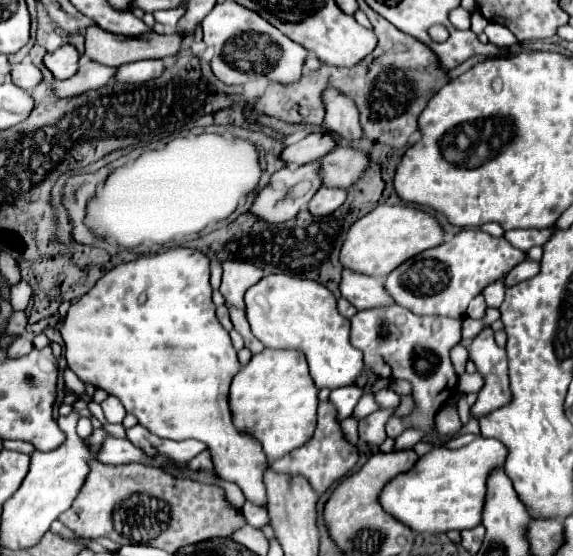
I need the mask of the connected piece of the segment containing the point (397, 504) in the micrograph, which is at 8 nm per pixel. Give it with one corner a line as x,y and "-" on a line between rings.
476,437
470,445
460,449
436,447
418,457
410,471
392,477
380,491
378,503
396,521
402,521
420,535
472,529
482,521
486,479
492,469
504,465
504,459
506,447
496,439

